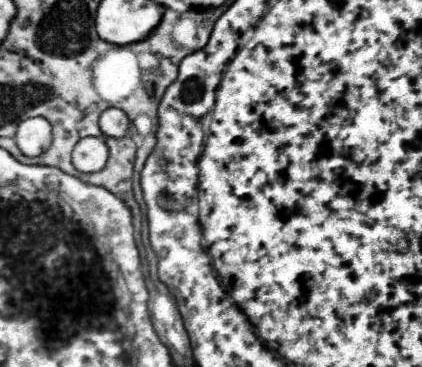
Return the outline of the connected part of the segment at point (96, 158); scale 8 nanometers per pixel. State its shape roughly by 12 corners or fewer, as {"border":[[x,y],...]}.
{"border":[[84,137],[72,151],[82,173],[100,171],[108,161],[102,137]]}

